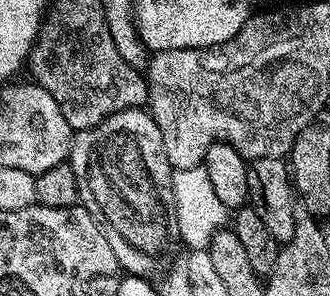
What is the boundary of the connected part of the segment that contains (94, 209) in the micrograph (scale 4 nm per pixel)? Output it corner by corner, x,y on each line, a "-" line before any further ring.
148,109
120,110
107,116
107,120
103,120
97,126
76,131
67,161
79,184
80,205
84,206
85,211
107,231
113,241
115,256
122,271
134,278
147,279
152,279
153,274
160,275
168,271
171,262
165,257
176,252
181,233
175,216
173,170
167,160
159,124
155,124

